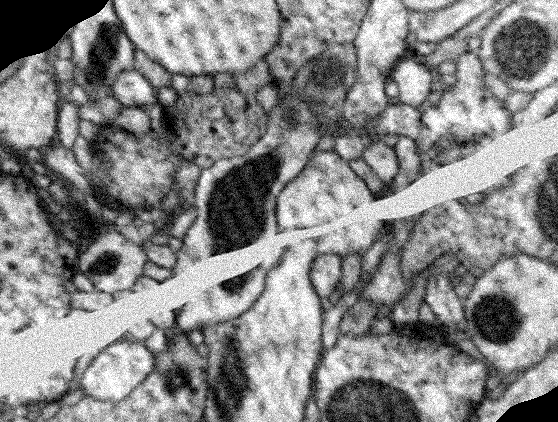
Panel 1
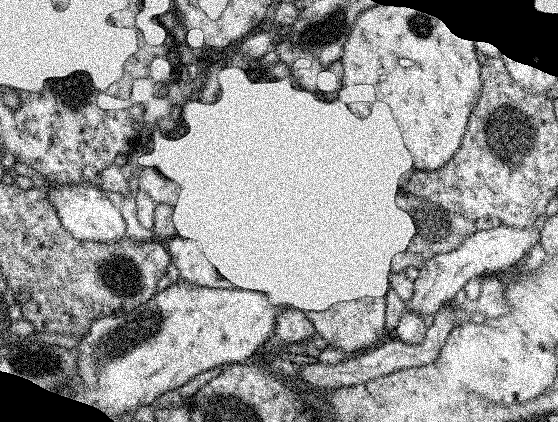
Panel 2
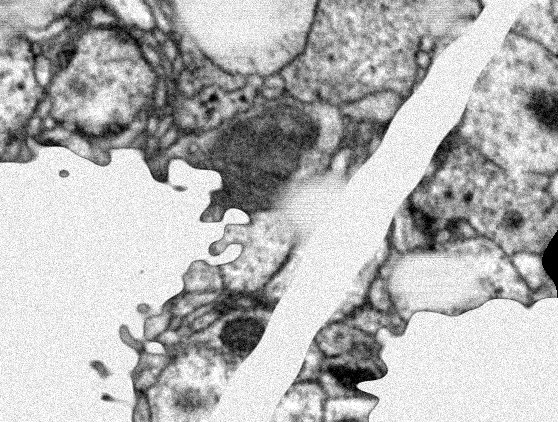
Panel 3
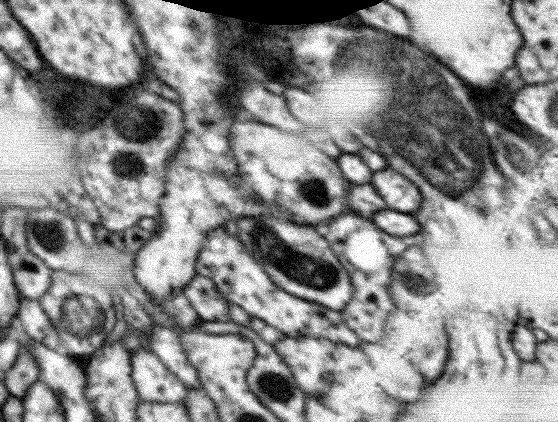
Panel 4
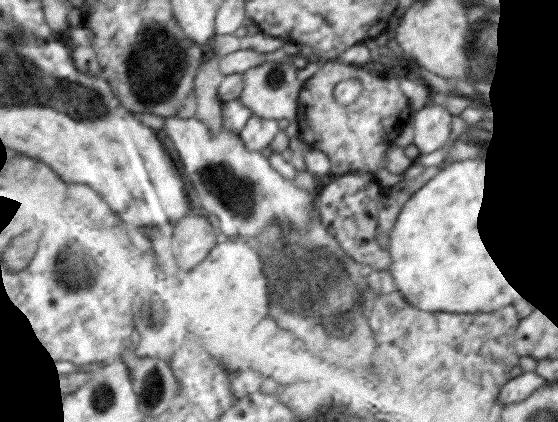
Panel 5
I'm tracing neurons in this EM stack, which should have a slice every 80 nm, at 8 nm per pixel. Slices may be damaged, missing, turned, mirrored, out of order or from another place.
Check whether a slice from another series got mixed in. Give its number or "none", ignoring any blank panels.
4

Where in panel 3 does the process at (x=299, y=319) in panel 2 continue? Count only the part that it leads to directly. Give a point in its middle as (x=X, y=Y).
(x=200, y=272)

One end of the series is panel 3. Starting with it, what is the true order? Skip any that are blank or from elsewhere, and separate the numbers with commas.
3, 5, 2, 1

